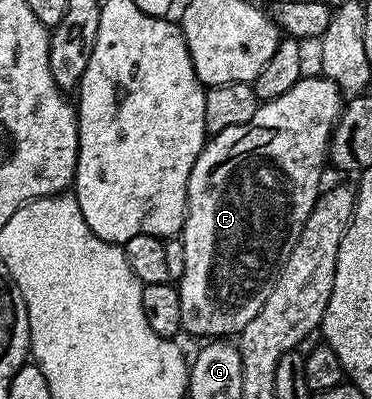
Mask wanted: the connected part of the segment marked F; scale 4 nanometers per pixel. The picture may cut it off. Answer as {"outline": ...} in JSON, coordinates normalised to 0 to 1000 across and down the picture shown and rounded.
{"outline":[[[809,193],[790,213],[790,223],[769,223],[769,233],[758,233],[758,243],[737,243],[702,256],[683,293],[672,293],[672,303],[661,303],[661,313],[618,313],[618,323],[597,323],[597,333],[567,341],[551,356],[532,404],[522,404],[522,424],[511,424],[505,521],[495,536],[489,581],[500,624],[500,674],[489,674],[489,694],[478,702],[484,752],[489,754],[489,822],[497,832],[508,830],[516,840],[559,840],[548,845],[642,842],[645,827],[661,815],[672,815],[672,805],[683,805],[694,774],[704,774],[704,764],[715,764],[715,744],[726,744],[742,699],[753,692],[755,674],[763,672],[766,654],[774,652],[790,614],[806,599],[812,564],[823,564],[823,544],[833,544],[849,499],[866,476],[860,446],[871,439],[871,419],[876,421],[882,356],[895,321],[903,318],[903,298],[919,276],[919,231],[901,208],[868,193],[828,195]]]}

